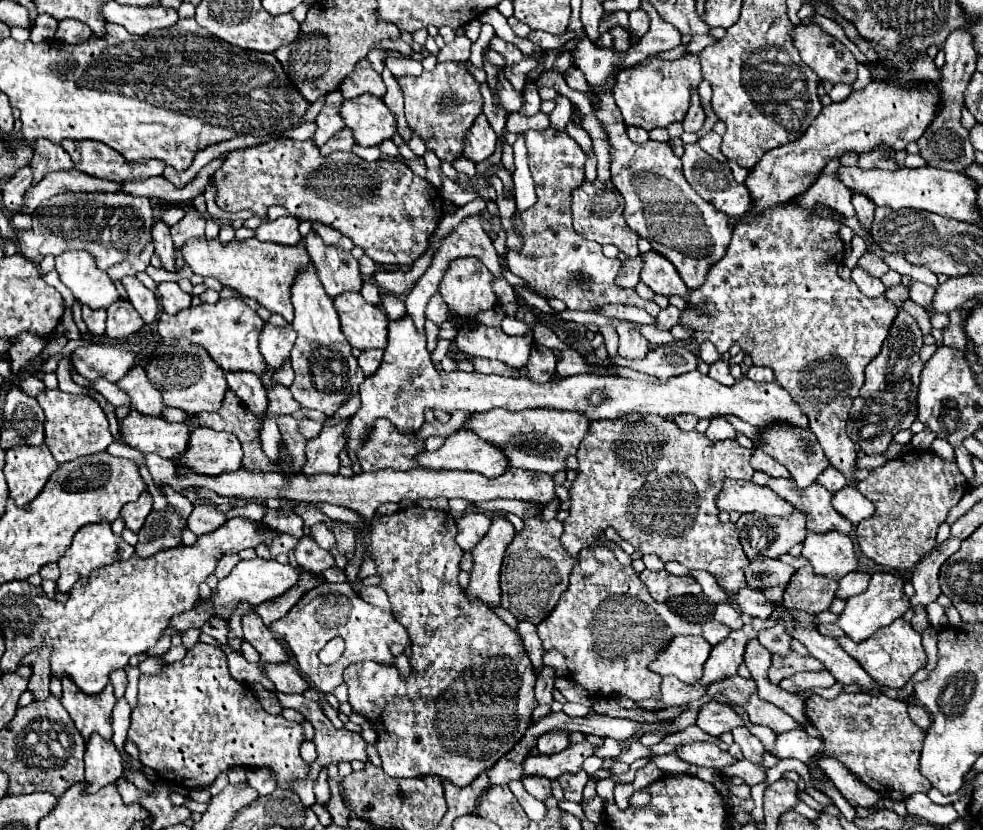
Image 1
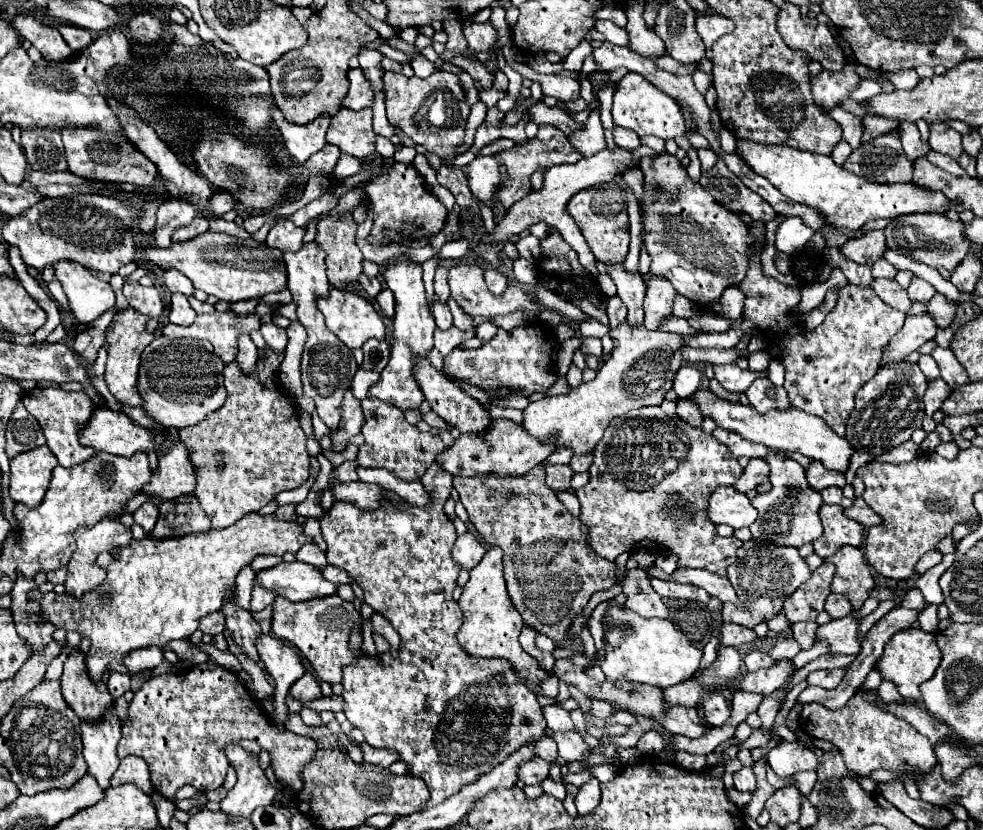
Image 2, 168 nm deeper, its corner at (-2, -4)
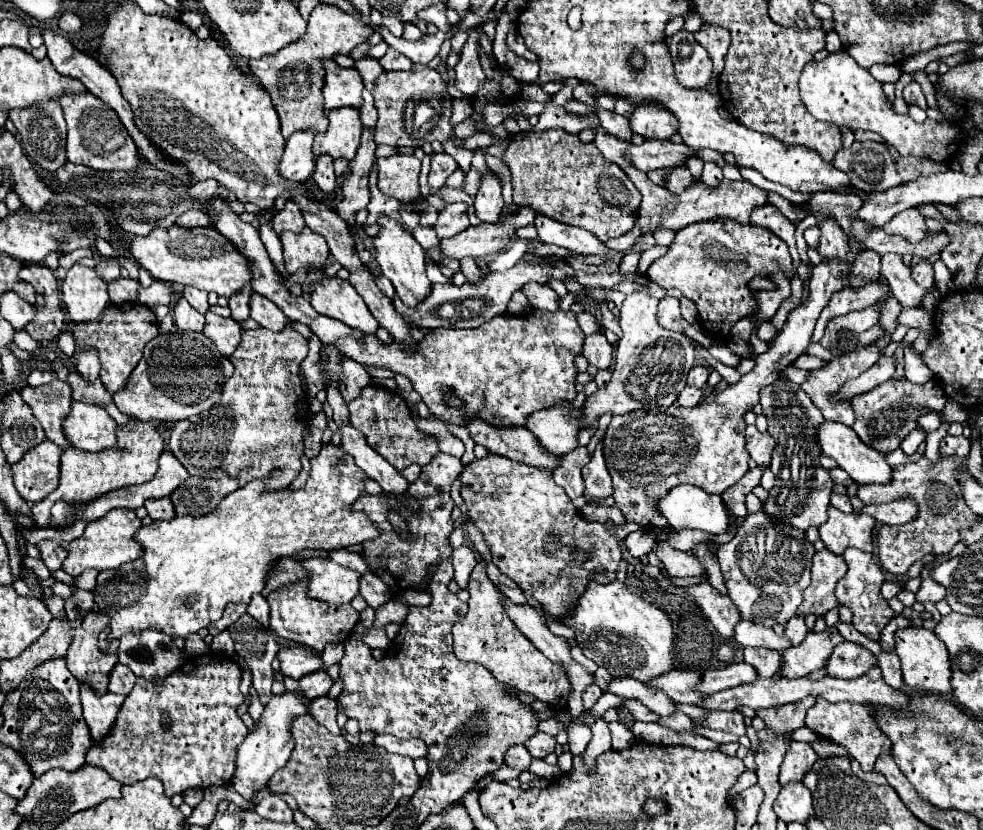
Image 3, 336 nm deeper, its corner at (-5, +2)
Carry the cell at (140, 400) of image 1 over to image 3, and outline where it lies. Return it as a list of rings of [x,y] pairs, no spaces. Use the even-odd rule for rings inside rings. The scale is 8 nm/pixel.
[[[131,303],[129,307],[121,307],[113,315],[101,317],[99,321],[69,323],[65,331],[73,333],[73,337],[75,337],[75,351],[95,349],[99,353],[99,361],[101,361],[99,379],[101,379],[103,387],[109,393],[117,393],[119,389],[123,389],[123,385],[127,383],[127,377],[131,375],[131,371],[139,363],[139,359],[143,357],[143,347],[153,337],[159,335],[159,325],[157,325],[155,313],[149,307],[143,307],[139,303]]]

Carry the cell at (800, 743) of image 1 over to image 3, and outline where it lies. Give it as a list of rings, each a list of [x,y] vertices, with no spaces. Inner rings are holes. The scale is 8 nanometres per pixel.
[[[793,741],[789,753],[783,759],[781,773],[779,773],[779,783],[787,785],[789,781],[801,781],[803,773],[817,761],[817,753],[809,743],[799,743]]]

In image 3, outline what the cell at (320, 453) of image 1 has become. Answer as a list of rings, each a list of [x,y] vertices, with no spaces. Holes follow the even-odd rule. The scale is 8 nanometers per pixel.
[[[341,361],[341,383],[339,383],[339,391],[343,395],[343,399],[349,403],[355,397],[359,397],[361,389],[371,385],[371,375],[365,371],[363,365],[355,365],[355,361]]]

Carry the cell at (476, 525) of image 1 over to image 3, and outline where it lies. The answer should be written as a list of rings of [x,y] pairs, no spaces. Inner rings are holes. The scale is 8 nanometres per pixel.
[[[461,545],[453,551],[453,567],[455,567],[453,581],[459,585],[459,589],[467,589],[469,575],[475,565],[477,565],[477,557],[469,545]]]

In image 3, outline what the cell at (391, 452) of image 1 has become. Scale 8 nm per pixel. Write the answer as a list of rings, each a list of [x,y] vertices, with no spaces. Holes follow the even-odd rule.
[[[379,385],[365,387],[363,393],[349,403],[349,411],[351,411],[351,425],[359,429],[365,435],[367,443],[381,457],[385,457],[397,471],[403,471],[411,463],[425,465],[425,461],[431,461],[431,457],[435,457],[435,453],[439,451],[437,441],[433,437],[427,437],[417,431],[405,399],[393,393],[391,389]]]

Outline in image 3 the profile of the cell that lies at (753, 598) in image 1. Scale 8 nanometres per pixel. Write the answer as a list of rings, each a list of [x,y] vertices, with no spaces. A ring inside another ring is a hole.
[[[655,543],[651,549],[659,561],[663,561],[663,565],[667,567],[671,577],[689,577],[689,575],[707,575],[703,565],[699,565],[695,555],[677,551],[675,547],[667,545],[667,543]]]

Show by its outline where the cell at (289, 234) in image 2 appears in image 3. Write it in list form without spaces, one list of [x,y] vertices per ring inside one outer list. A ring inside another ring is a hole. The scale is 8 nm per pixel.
[[[287,201],[283,205],[283,209],[277,211],[275,217],[273,217],[273,229],[275,229],[275,233],[281,233],[281,231],[299,231],[303,227],[305,227],[303,213],[301,213],[299,205],[293,203],[293,201]]]

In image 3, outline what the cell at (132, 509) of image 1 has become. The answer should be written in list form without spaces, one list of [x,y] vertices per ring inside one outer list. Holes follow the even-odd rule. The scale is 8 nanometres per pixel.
[[[161,497],[159,501],[145,501],[145,509],[149,511],[149,517],[153,521],[159,521],[159,519],[173,519],[175,517],[175,509],[173,509],[173,503],[169,497]]]

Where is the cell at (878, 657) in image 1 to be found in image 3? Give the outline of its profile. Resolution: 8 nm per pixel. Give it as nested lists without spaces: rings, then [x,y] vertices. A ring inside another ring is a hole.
[[[907,627],[899,629],[895,633],[895,653],[901,659],[901,669],[903,669],[903,681],[911,691],[917,693],[935,693],[949,697],[951,695],[951,661],[947,647],[943,641],[933,631],[921,629],[921,627]]]

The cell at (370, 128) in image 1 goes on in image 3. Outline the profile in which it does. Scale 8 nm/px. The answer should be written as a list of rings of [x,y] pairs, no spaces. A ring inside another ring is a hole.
[[[333,109],[327,111],[327,119],[329,119],[327,131],[315,135],[315,143],[313,143],[315,157],[329,155],[331,159],[351,161],[357,153],[357,143],[363,131],[363,125],[359,121],[359,111]]]

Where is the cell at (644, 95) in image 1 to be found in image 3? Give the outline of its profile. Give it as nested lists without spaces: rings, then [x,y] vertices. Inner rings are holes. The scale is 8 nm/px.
[[[635,109],[629,123],[633,133],[645,139],[669,139],[675,133],[675,117],[663,109]]]

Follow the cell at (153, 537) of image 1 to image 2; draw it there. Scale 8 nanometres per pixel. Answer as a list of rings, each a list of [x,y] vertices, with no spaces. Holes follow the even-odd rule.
[[[184,495],[160,505],[160,515],[150,537],[172,539],[172,537],[182,537],[192,533],[204,533],[208,529],[210,523],[204,511],[200,511],[198,499],[194,495]]]

